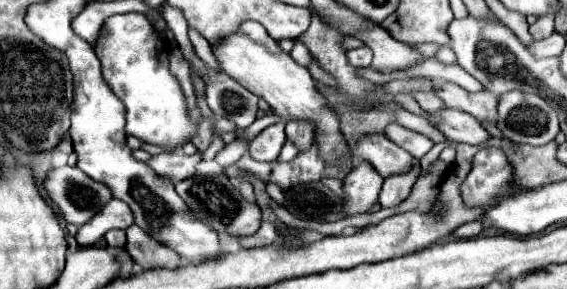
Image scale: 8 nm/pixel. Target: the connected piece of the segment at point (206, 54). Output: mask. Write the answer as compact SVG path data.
M189 28L189 40L191 40L191 44L193 44L193 48L195 48L195 54L205 62L205 66L207 66L207 70L209 72L215 72L215 74L219 74L221 70L219 70L219 62L215 60L215 56L213 56L213 50L211 50L211 46L209 46L209 42L195 30L195 28Z

